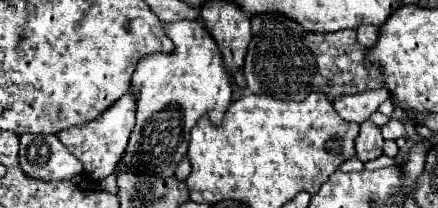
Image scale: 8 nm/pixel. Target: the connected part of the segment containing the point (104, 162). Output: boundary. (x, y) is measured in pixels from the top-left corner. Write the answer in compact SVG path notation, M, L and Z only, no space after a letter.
M127 93L115 105L111 105L105 113L101 113L97 119L93 119L91 123L73 127L73 129L65 129L57 135L59 141L83 163L83 173L89 179L101 181L117 169L117 163L121 161L121 155L127 147L129 133L133 131L133 125L135 125L135 109L137 109L135 97L131 93Z

